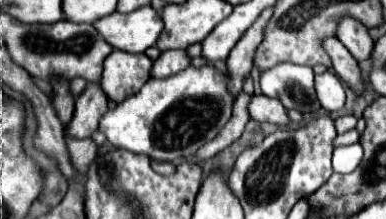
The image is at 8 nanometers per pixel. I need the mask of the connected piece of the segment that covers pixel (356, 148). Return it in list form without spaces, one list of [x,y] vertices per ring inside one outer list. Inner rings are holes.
[[[359,143],[339,147],[339,149],[333,151],[333,171],[347,175],[347,173],[351,173],[359,167],[361,159],[363,159],[363,149],[361,149]]]

